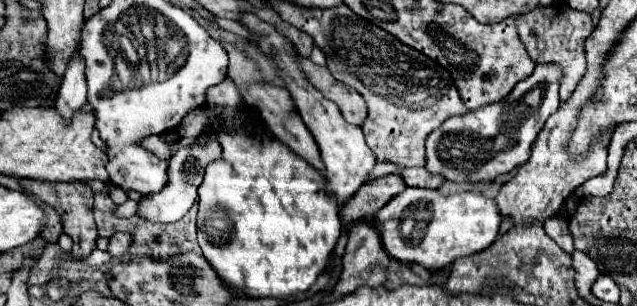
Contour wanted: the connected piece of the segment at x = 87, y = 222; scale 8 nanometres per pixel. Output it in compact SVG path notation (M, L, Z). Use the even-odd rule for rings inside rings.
M18 178L18 182L26 192L38 196L42 202L50 204L60 214L64 234L68 234L74 240L72 252L76 256L88 256L92 252L92 248L96 246L96 238L98 238L94 216L92 216L92 204L94 204L92 188L88 184L84 184L84 182L58 182L58 184L52 184L52 182L30 180L30 178Z

